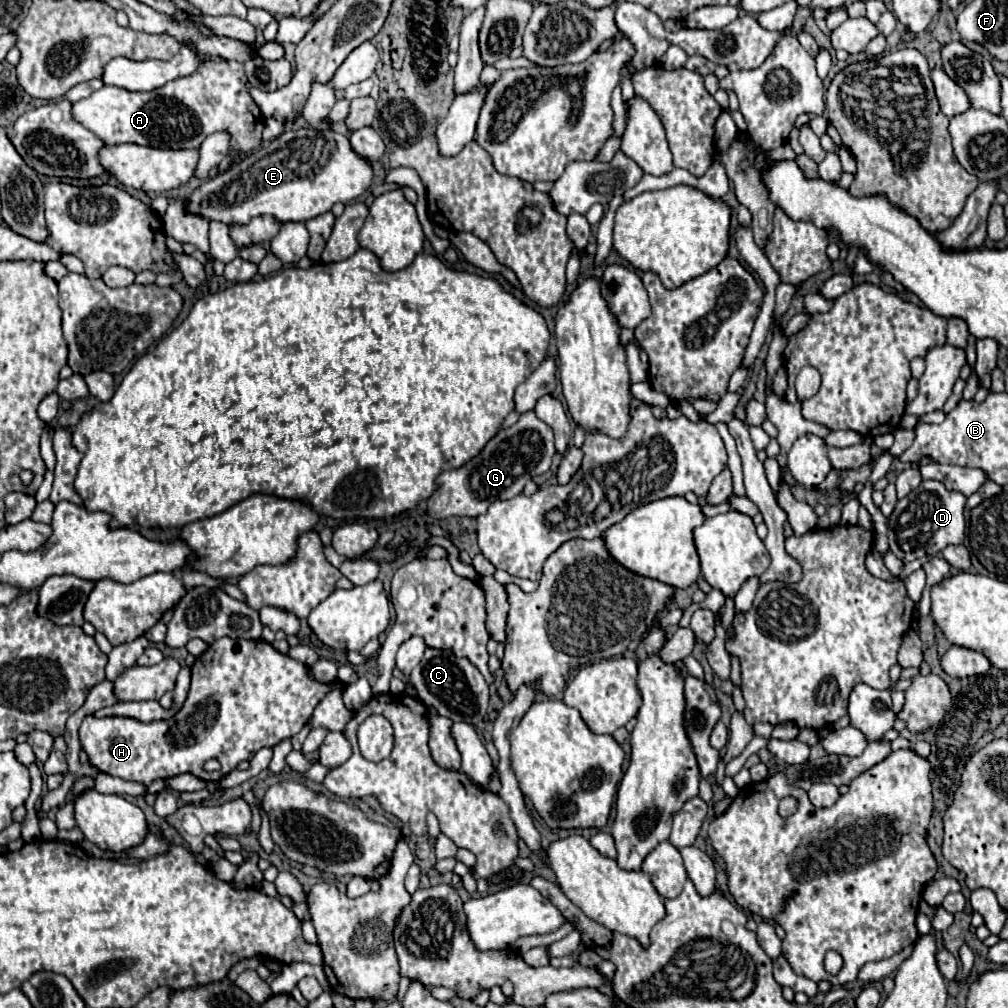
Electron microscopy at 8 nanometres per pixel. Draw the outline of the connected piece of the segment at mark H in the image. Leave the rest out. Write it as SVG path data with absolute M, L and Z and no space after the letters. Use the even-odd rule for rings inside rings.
M223 638L215 640L215 644L209 644L209 648L195 660L191 666L193 678L191 678L191 690L185 700L185 706L177 712L177 718L171 720L159 720L159 722L139 722L133 718L93 718L87 716L79 728L79 740L83 750L89 754L89 762L97 766L101 772L123 778L123 780L135 780L143 784L151 784L157 778L173 778L179 774L193 774L201 780L221 780L231 770L237 768L239 762L251 760L253 754L263 746L275 746L285 738L295 736L309 720L313 708L319 704L319 700L333 688L343 686L341 682L335 684L321 684L309 676L309 666L281 654L265 640L233 640ZM207 760L219 760L221 770L219 772L207 772L203 766Z

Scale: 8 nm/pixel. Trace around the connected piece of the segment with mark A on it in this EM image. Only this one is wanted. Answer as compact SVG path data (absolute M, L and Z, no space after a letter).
M201 58L199 68L191 76L179 76L151 92L129 92L115 86L103 86L99 92L93 92L89 98L73 104L73 118L81 122L85 128L89 128L91 132L95 132L99 138L103 138L107 144L133 142L141 146L171 148L171 150L197 148L209 134L217 130L227 130L231 134L231 148L239 148L247 152L259 146L261 132L265 128L265 118L245 88L243 64L235 60L213 62L209 58Z

